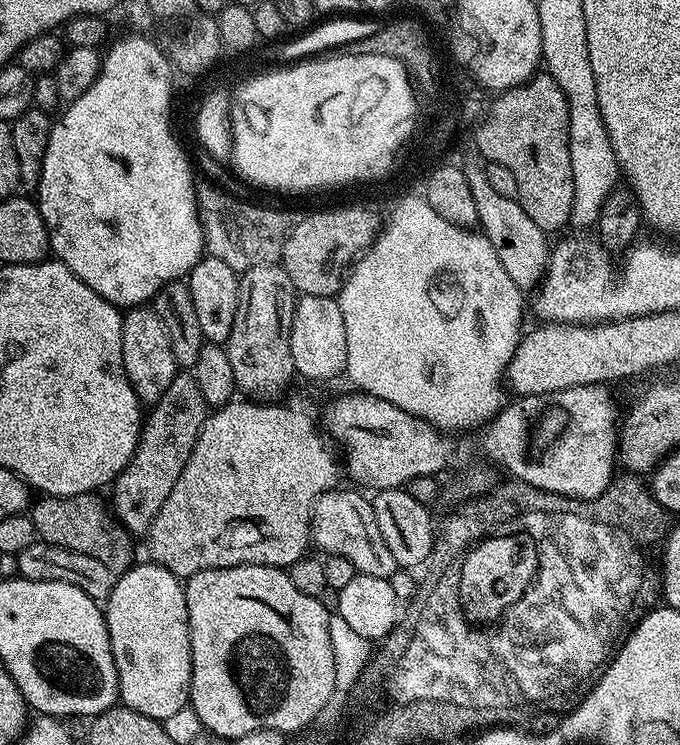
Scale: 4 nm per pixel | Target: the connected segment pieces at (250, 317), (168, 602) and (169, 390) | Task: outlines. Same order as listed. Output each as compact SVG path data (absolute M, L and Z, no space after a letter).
M279 263L246 269L240 276L238 314L226 345L234 366L236 387L248 398L276 398L296 376L290 355L290 326L298 293L290 274Z
M155 562L148 564L133 563L132 567L125 572L119 573L115 577L112 589L108 595L106 603L103 605L104 621L110 634L110 646L114 654L114 662L118 670L118 686L120 687L119 703L125 708L134 710L138 714L146 714L146 718L154 718L158 721L165 721L172 714L177 713L183 708L189 707L188 687L192 681L192 647L190 646L190 634L188 633L188 611L186 610L186 594L181 577L175 576L170 570L166 570L162 565Z
M177 374L149 412L152 413L149 416L147 413L143 421L136 453L110 485L110 507L121 526L136 538L147 534L154 518L158 518L158 510L162 510L166 498L170 498L170 490L174 490L178 478L182 478L194 442L198 442L204 420L210 415L210 406L206 398L202 398L202 390L198 390L198 382L192 375Z

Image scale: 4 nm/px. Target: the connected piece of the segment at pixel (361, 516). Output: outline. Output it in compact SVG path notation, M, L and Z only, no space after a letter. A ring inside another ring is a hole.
M337 486L323 492L313 504L311 543L315 547L317 544L321 548L321 553L350 558L359 575L389 579L398 569L381 531L378 530L371 499L367 495L364 497L362 493L351 492L344 487Z

